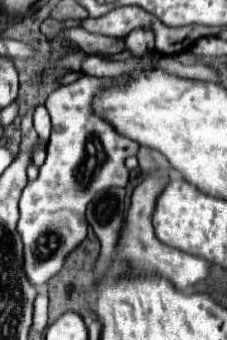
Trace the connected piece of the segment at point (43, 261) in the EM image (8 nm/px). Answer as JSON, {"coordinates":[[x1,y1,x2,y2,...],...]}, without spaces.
{"coordinates":[[80,74,80,78,68,86,60,86,56,88,48,100,44,102,50,118,52,118,52,134,50,134,50,142,48,142,48,156,46,162,40,166,40,174,36,180,28,182,22,190,20,196,20,220,18,220,18,234,22,238,24,244,24,274,28,278,28,282,32,286,38,284,46,284,54,274,60,272,64,258,86,238,86,230,88,230,88,222,86,222,86,206,90,204,90,200,112,186,126,186,128,182,128,168,124,166,124,160,128,156,136,156,140,144,124,138,120,134,116,134,116,130,104,122,102,118,92,114,92,96,110,84,122,84,126,82,130,76,120,76,120,78,94,78,88,74]]}

